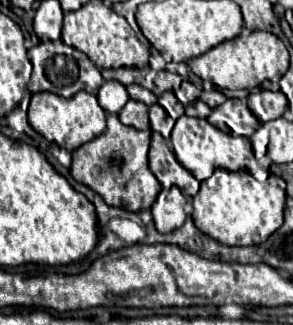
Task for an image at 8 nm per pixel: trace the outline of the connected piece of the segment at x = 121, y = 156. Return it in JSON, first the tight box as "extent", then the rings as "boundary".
{"extent":[71,114,161,212],"boundary":[[[109,114],[105,136],[97,136],[97,140],[91,140],[71,152],[73,154],[71,176],[77,182],[93,188],[109,206],[127,208],[131,212],[151,208],[153,202],[157,200],[157,194],[161,192],[161,184],[149,172],[147,164],[149,136],[151,132],[129,128],[121,124],[115,114]]]}

